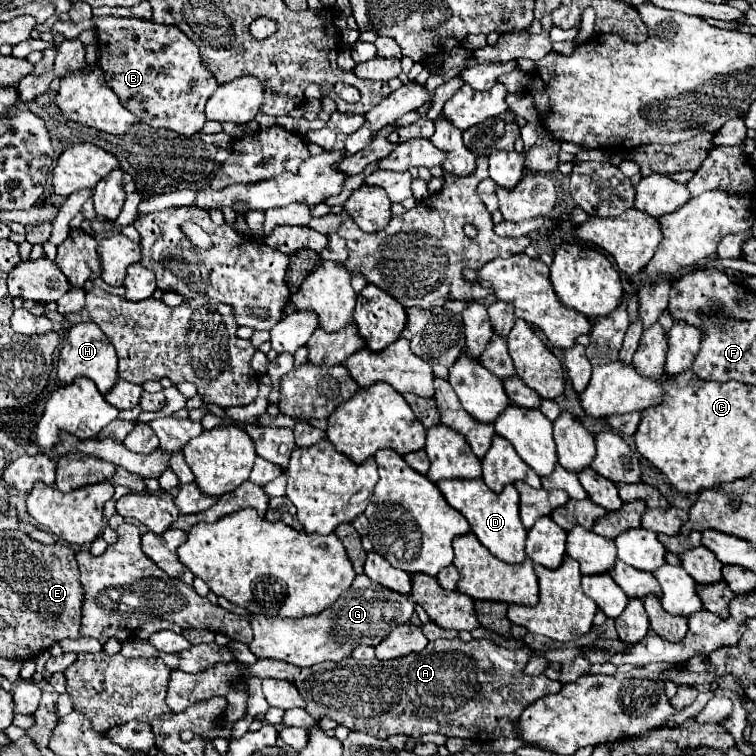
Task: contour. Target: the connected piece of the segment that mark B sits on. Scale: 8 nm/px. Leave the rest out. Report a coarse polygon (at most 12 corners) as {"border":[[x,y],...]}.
{"border":[[96,17],[108,87],[186,137],[216,91],[174,25]]}

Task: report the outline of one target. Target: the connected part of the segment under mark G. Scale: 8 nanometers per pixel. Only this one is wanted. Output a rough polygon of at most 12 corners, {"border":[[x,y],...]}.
{"border":[[356,575],[302,619],[254,617],[256,657],[342,661],[408,623],[410,595]]}

